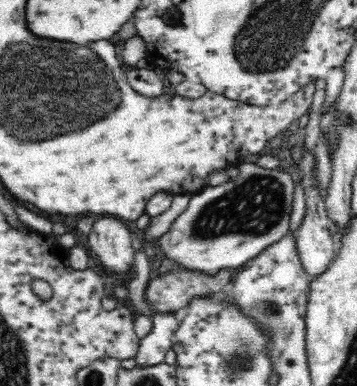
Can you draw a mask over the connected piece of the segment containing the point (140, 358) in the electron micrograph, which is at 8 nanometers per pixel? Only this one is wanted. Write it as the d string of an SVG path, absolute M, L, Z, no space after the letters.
M164 313L152 318L152 332L140 339L139 349L135 356L135 366L143 369L164 363L164 355L172 348L172 336L179 327L180 314Z

